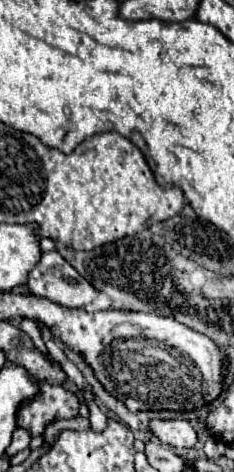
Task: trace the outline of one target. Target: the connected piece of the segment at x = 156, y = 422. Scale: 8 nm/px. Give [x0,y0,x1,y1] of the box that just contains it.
[150,419,198,447]

